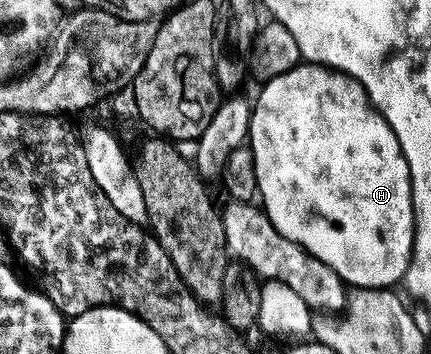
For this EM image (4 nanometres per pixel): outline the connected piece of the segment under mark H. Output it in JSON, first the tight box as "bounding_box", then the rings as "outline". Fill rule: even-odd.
{"bounding_box":[249,62,415,288],"outline":[[[300,62],[294,68],[277,74],[272,80],[262,85],[263,89],[253,100],[251,109],[251,129],[249,145],[255,163],[256,186],[261,207],[267,213],[269,222],[277,226],[277,230],[291,245],[296,244],[308,252],[313,258],[325,262],[329,270],[337,273],[344,285],[351,288],[391,288],[402,281],[411,261],[411,251],[415,241],[415,215],[413,214],[413,198],[411,197],[411,175],[409,162],[401,150],[401,142],[397,142],[397,134],[389,126],[386,118],[371,102],[371,97],[362,83],[354,80],[354,75],[338,68],[328,68],[326,64]]]}

